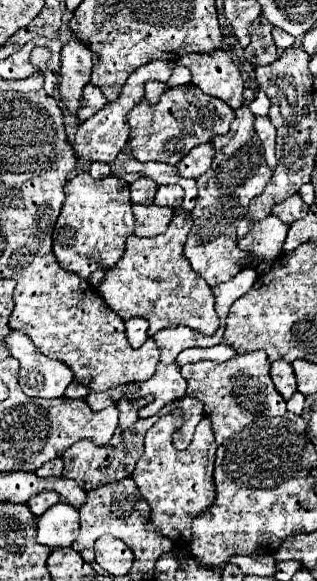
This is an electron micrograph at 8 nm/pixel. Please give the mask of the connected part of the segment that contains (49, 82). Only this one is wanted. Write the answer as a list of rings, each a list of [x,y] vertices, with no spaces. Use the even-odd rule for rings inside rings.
[[[46,70],[44,72],[44,77],[44,89],[47,92],[47,94],[51,94],[51,96],[57,96],[59,76],[51,70]]]

